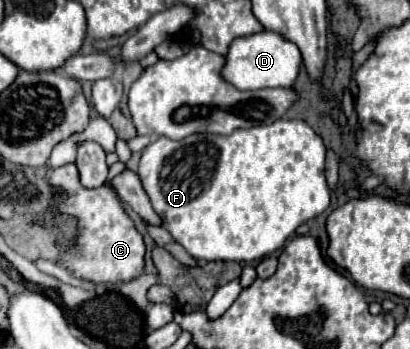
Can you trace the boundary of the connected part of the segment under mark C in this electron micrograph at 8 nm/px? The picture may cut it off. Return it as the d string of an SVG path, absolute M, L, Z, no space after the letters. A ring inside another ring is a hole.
M75 163L53 169L49 181L55 187L63 187L67 193L67 197L59 201L57 211L75 215L81 227L77 245L65 253L63 265L71 269L75 277L91 279L97 283L121 283L121 281L135 279L137 269L143 269L145 245L143 245L143 237L137 233L131 219L123 211L115 191L107 185L99 189L85 189L79 183L79 171Z

